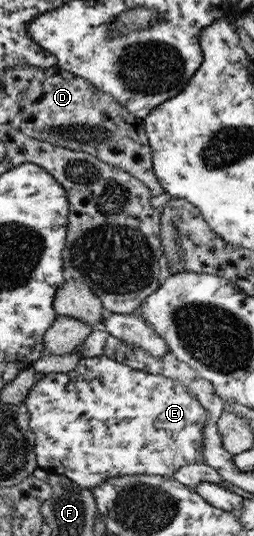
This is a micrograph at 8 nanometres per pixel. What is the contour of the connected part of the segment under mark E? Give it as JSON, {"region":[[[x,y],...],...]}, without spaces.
{"region":[[[97,355],[89,358],[83,357],[78,360],[75,370],[68,373],[49,373],[37,381],[30,389],[23,402],[23,408],[30,414],[29,427],[35,435],[34,452],[37,454],[38,466],[46,469],[48,473],[57,473],[67,476],[79,486],[91,489],[99,486],[107,479],[121,475],[149,475],[172,477],[187,464],[203,462],[202,448],[205,442],[205,428],[209,420],[209,414],[203,409],[201,402],[195,393],[186,387],[181,381],[173,380],[171,377],[156,375],[132,369],[130,365],[113,360],[111,357]]]}

